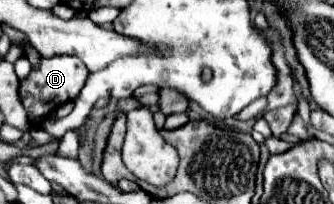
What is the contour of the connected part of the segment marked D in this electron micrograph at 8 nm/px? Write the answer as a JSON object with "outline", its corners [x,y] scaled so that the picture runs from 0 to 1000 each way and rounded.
{"outline":[[[231,275],[120,284],[120,314],[90,343],[84,382],[54,392],[54,480],[78,529],[90,608],[126,608],[174,520],[216,500],[251,422],[266,343]]]}

